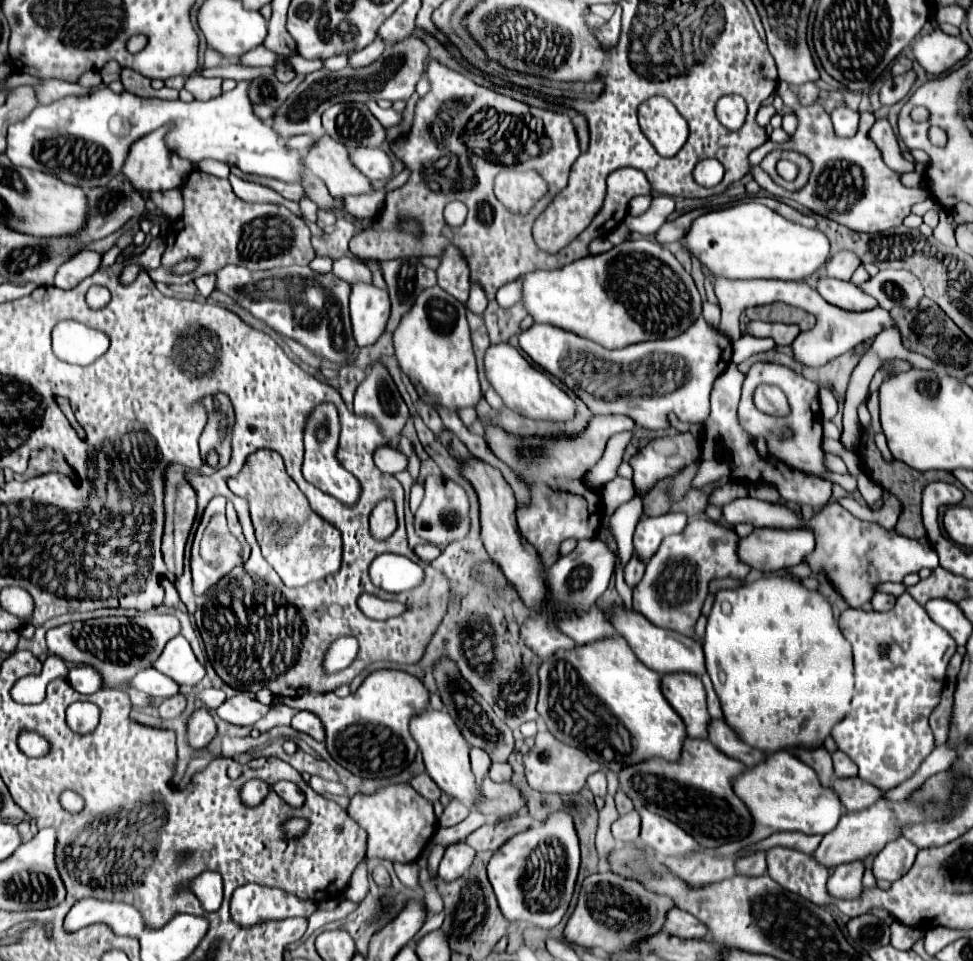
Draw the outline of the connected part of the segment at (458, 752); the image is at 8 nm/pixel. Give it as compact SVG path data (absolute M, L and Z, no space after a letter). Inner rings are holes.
M426 707L420 715L414 715L414 719L410 721L410 733L422 751L426 773L432 777L432 781L444 793L456 797L460 803L466 801L466 805L474 811L476 809L474 799L478 799L478 787L474 783L470 759L468 759L470 745L458 731L454 719L450 719L450 715L446 715L446 711L436 711L432 707Z

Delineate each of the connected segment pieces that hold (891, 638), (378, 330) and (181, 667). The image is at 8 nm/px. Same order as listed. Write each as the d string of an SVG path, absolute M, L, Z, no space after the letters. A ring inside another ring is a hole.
M910 593L900 595L894 609L886 613L846 609L838 617L838 627L854 651L856 689L850 713L834 727L832 737L858 765L860 779L888 791L910 779L934 749L928 715L938 703L956 643L932 623Z
M366 283L352 285L350 317L356 345L358 347L374 345L384 333L390 317L388 291Z
M176 635L166 643L162 655L154 661L154 669L174 679L178 685L188 687L194 687L206 675L206 669L198 663L190 643L182 635Z

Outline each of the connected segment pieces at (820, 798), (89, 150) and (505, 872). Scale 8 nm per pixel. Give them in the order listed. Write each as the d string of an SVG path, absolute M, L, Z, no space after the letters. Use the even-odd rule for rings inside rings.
M778 751L768 753L766 763L760 763L758 767L742 771L738 779L734 781L734 793L750 807L750 815L754 815L754 831L742 843L730 843L720 849L720 855L732 855L752 843L758 843L772 833L778 831L800 831L806 835L826 835L830 833L842 815L840 801L836 793L830 787L822 787L816 773L806 767L794 753L790 751Z
M240 81L234 91L210 101L140 99L128 91L114 93L108 87L86 97L62 97L50 105L38 105L24 121L8 127L6 155L14 165L56 175L64 183L82 189L104 187L120 173L134 141L158 127L170 127L166 143L170 143L170 151L178 151L182 159L190 159L192 163L216 159L238 165L244 173L300 183L304 175L302 155L286 149L284 139L252 113L248 99L250 83L252 81Z
M560 809L542 823L510 837L490 859L488 879L494 887L498 905L508 921L528 921L540 929L552 929L564 917L574 893L580 865L578 835L574 819Z

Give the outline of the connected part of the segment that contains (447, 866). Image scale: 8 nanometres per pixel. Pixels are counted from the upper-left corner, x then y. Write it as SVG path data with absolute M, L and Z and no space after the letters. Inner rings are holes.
M454 843L446 849L440 865L438 865L438 875L442 881L454 881L458 879L472 863L474 859L474 849L464 845L464 843Z

